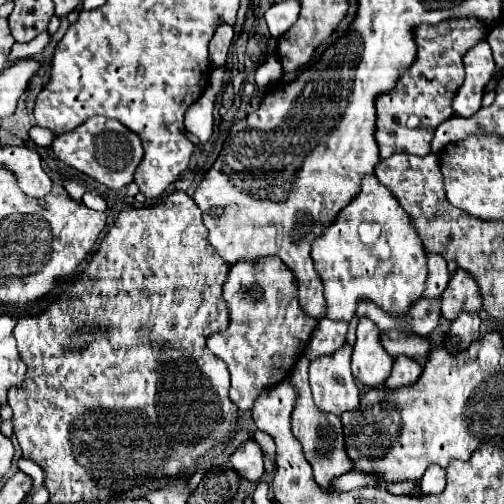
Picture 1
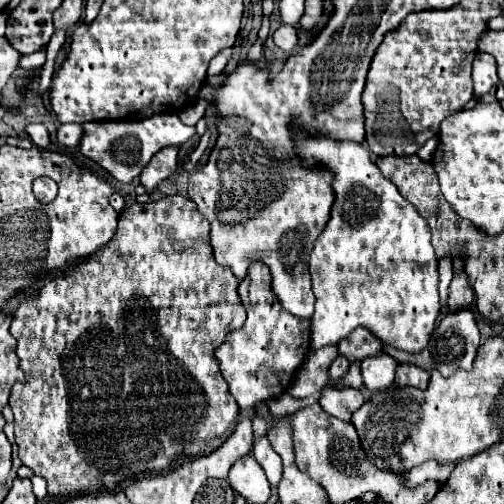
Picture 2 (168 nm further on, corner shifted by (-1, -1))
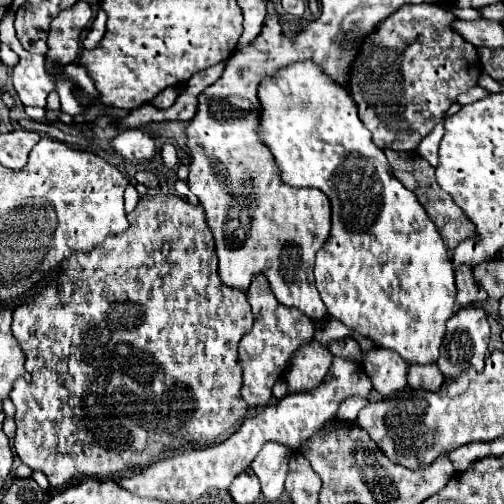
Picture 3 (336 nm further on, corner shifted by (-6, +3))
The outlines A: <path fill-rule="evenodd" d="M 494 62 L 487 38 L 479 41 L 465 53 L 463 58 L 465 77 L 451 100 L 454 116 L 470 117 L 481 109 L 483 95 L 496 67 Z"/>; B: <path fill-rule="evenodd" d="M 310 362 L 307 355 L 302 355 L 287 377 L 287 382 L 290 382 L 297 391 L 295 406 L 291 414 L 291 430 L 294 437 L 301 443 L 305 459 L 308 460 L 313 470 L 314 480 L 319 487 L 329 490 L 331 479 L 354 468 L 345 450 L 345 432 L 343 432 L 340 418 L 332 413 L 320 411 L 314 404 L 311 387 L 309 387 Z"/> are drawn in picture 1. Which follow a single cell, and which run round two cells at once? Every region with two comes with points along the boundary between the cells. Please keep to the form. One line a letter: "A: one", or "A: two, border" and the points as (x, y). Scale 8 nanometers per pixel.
A: one
B: one

